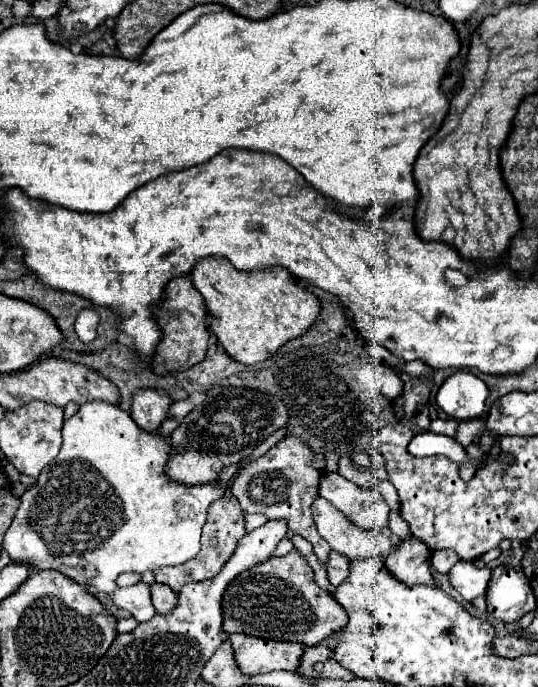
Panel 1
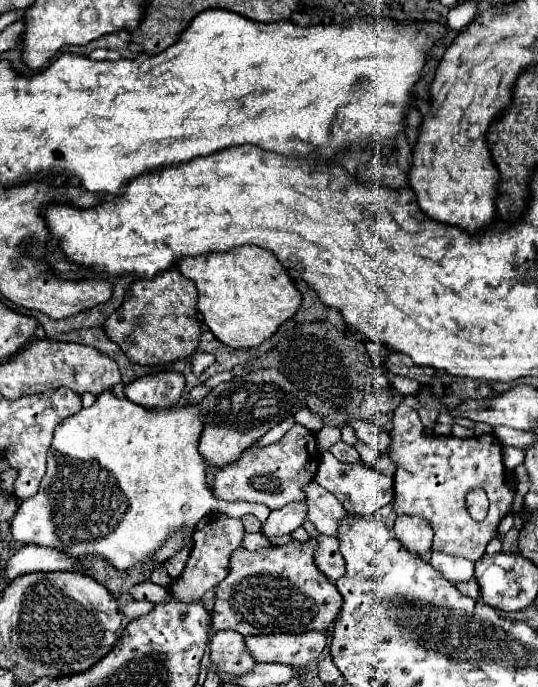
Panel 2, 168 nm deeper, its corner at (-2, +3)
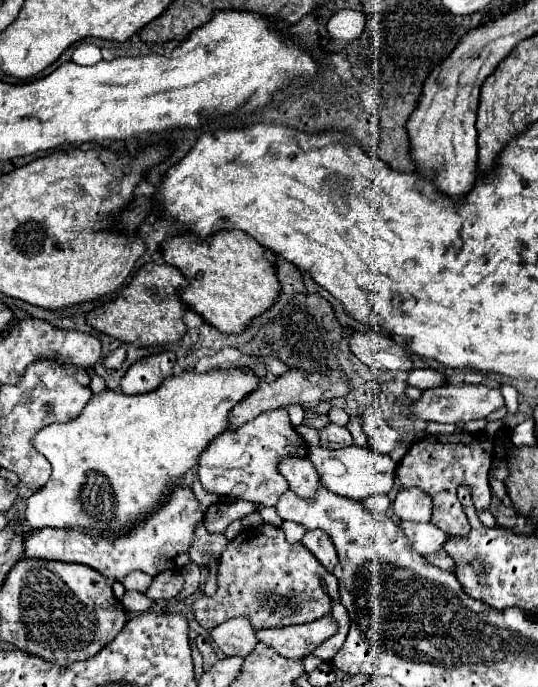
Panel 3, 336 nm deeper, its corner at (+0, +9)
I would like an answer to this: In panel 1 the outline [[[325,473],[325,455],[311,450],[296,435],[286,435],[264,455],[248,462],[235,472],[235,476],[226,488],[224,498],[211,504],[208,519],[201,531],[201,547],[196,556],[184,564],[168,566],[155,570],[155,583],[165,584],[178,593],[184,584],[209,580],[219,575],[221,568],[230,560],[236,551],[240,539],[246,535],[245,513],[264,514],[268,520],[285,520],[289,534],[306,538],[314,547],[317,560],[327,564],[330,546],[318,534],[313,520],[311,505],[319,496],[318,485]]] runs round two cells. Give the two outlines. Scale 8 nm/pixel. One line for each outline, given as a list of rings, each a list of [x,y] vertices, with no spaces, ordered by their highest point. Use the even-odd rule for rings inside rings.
[[[286,435],[264,455],[248,462],[235,472],[226,492],[235,498],[245,513],[264,514],[268,520],[285,520],[289,534],[306,538],[314,547],[317,560],[327,564],[330,546],[318,534],[313,520],[311,505],[319,496],[318,485],[325,473],[325,455],[311,450],[296,435]]]
[[[226,494],[221,500],[211,504],[208,511],[208,519],[201,531],[201,547],[196,556],[184,564],[168,566],[155,570],[155,583],[165,584],[171,590],[178,593],[184,584],[201,580],[209,580],[219,575],[221,568],[230,560],[236,551],[240,539],[246,535],[247,530],[244,523],[245,512],[235,498]]]

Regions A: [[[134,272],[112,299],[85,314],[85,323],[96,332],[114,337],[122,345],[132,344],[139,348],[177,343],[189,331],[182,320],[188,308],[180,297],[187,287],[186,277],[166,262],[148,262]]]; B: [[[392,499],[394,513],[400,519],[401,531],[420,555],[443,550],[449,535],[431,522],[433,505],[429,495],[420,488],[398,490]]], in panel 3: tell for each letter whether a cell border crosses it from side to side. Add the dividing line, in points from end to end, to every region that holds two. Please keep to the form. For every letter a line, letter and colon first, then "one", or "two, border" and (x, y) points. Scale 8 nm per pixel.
A: one
B: two, border (400, 520), (415, 521), (430, 522)

